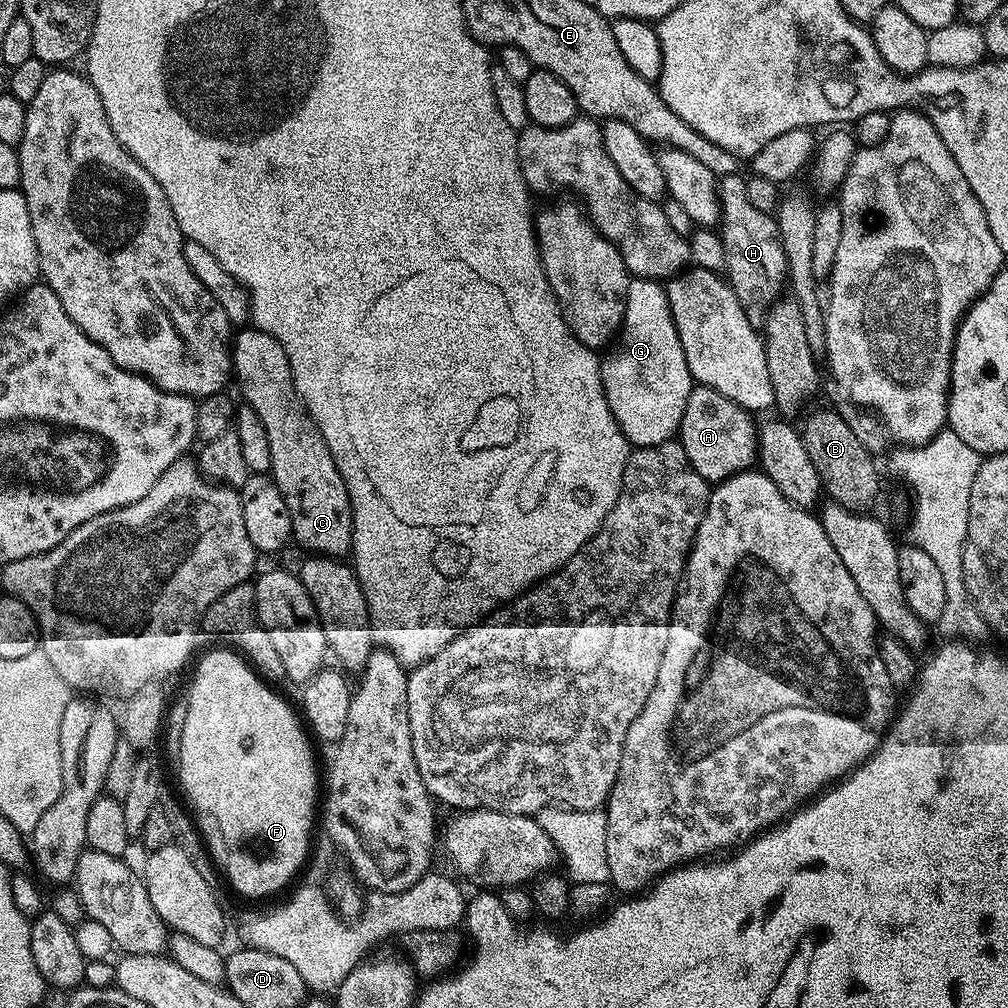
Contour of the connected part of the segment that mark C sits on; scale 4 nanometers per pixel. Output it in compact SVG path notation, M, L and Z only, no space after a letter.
M248 326L235 333L232 366L235 383L240 383L244 395L243 403L253 408L258 418L262 418L262 426L266 426L272 463L270 475L278 490L282 490L282 498L286 498L294 544L320 558L347 557L352 551L350 494L318 426L297 397L286 350L261 328Z

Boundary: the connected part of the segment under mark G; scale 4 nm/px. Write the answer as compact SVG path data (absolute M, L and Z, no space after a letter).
M629 279L624 320L610 347L603 353L600 361L600 378L604 387L604 398L612 417L629 445L649 448L673 439L679 433L682 414L686 414L686 402L692 393L694 381L672 315L668 312L665 285L660 280Z

